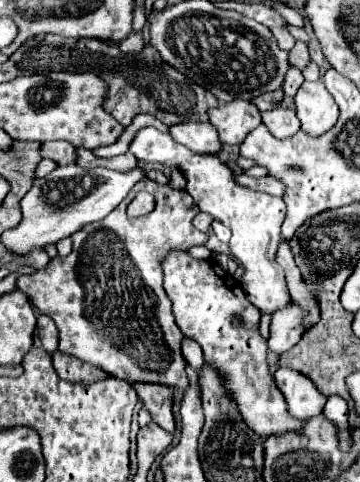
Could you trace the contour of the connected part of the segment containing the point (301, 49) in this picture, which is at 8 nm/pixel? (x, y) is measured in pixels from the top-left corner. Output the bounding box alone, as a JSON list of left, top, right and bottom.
[289,41,310,70]

